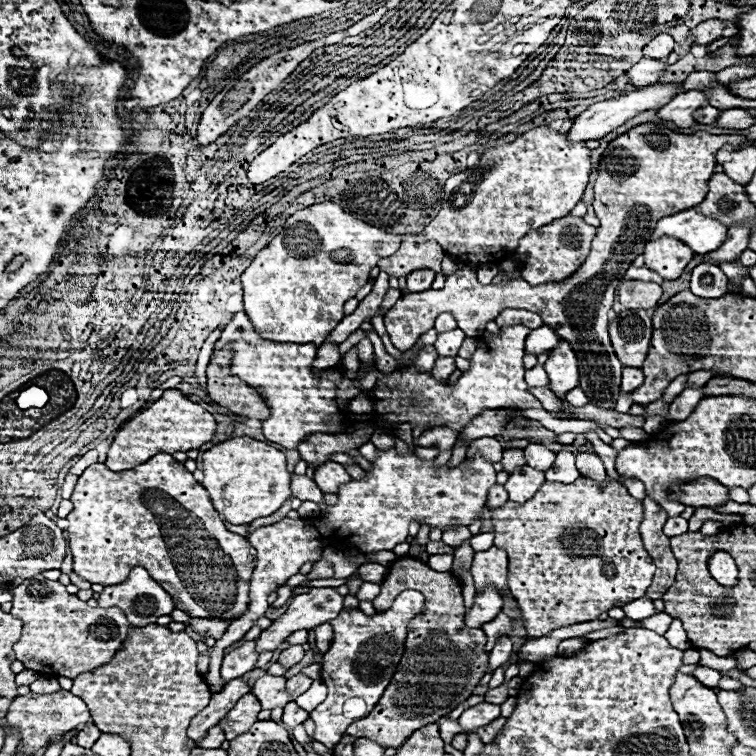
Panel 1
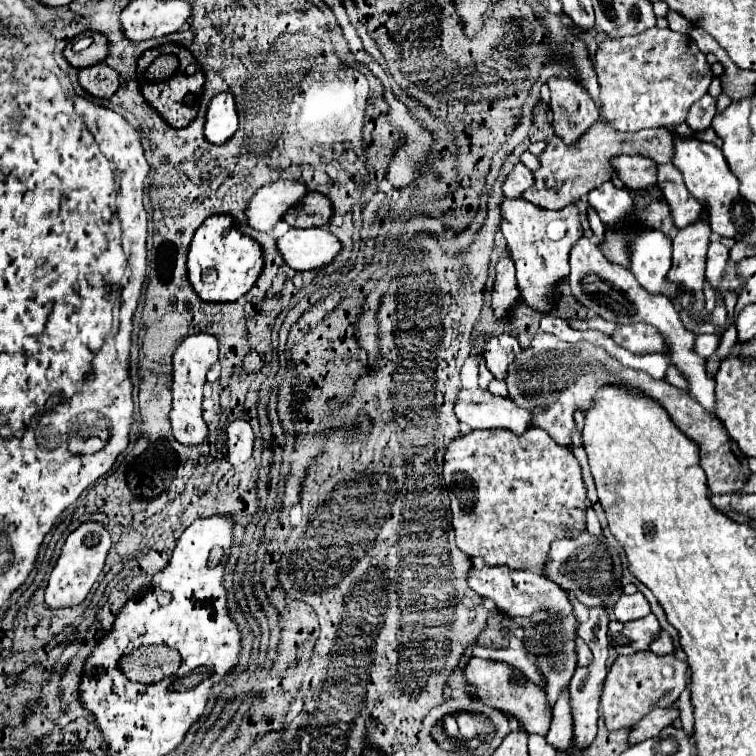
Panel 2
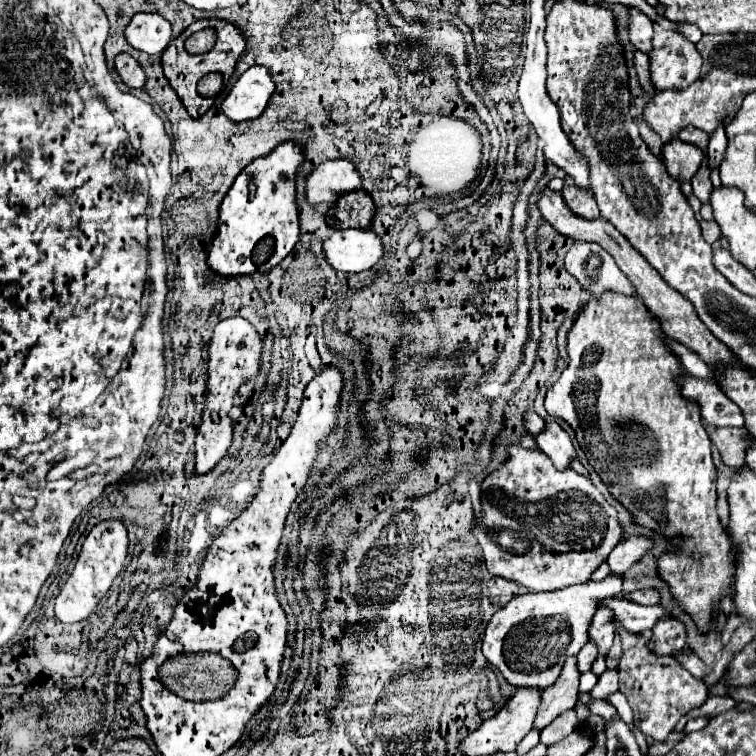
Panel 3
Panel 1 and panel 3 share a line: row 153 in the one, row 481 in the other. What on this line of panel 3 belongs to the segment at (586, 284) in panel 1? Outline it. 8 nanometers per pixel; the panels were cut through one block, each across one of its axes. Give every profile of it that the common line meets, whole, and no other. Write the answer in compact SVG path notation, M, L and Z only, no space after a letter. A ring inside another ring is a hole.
M610 290L602 292L598 298L590 296L568 334L570 364L560 380L546 392L546 412L566 420L574 428L588 462L604 480L612 496L634 514L636 524L660 530L670 538L682 536L682 542L678 542L682 550L664 554L658 560L658 572L698 628L706 630L714 610L718 610L718 602L734 580L732 548L716 514L718 496L716 466L710 448L712 442L702 424L700 406L682 396L680 380L684 368L664 338L660 322L652 316L640 296L626 296Z

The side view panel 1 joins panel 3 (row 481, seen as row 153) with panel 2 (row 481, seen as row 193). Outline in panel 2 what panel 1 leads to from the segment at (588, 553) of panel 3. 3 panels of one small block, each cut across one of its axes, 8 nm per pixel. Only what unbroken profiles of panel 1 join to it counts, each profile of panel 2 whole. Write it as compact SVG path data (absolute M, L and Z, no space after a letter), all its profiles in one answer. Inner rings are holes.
M488 428L456 438L444 456L444 482L452 502L452 526L458 548L470 558L482 558L488 566L542 572L554 540L574 540L586 530L588 494L580 464L568 446L554 442L542 428L532 428L526 436Z

